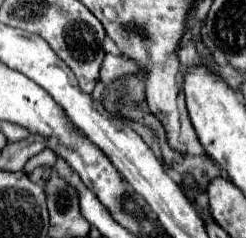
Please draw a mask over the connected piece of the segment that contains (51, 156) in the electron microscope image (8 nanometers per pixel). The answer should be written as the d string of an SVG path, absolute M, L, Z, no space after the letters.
M49 148L44 149L39 154L32 157L25 165L23 172L29 175L35 168L39 166L53 166L57 160L57 155Z

